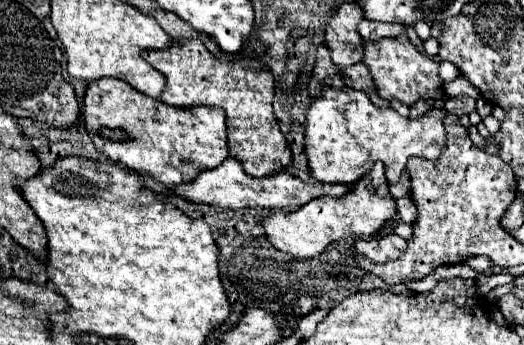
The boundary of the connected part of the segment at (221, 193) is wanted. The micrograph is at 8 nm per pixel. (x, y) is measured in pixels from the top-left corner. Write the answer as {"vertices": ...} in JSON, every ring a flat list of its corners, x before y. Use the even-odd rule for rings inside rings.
{"vertices":[[227,158,223,164,219,164,213,170,203,170,191,184,181,184,177,188,173,188,175,194,191,200,191,202,205,202,211,206,219,206,219,208,265,208,265,210,273,210,273,208,301,208,303,204,311,202,313,198,321,198,321,196,345,196,347,192,351,192,349,186,343,184,323,184,323,182,315,182,315,184,307,184,297,176,291,176,289,172,279,172,273,174,269,178,251,178,243,172,239,160,235,158]]}

